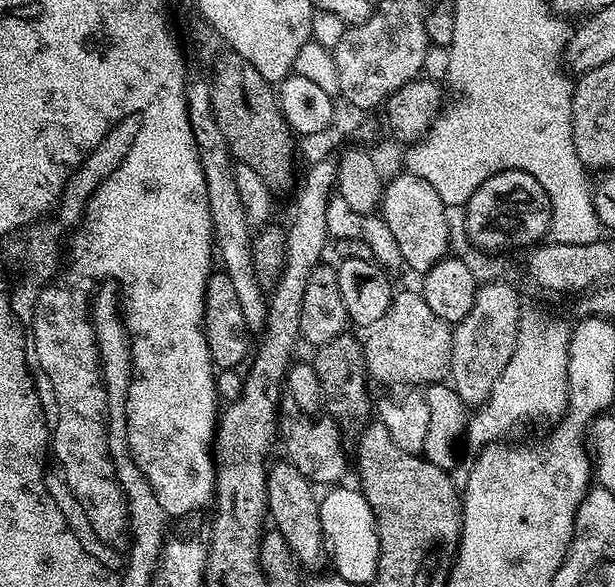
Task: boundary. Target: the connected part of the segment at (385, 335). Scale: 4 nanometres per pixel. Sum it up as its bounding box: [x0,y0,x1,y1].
[364,292,452,387]

